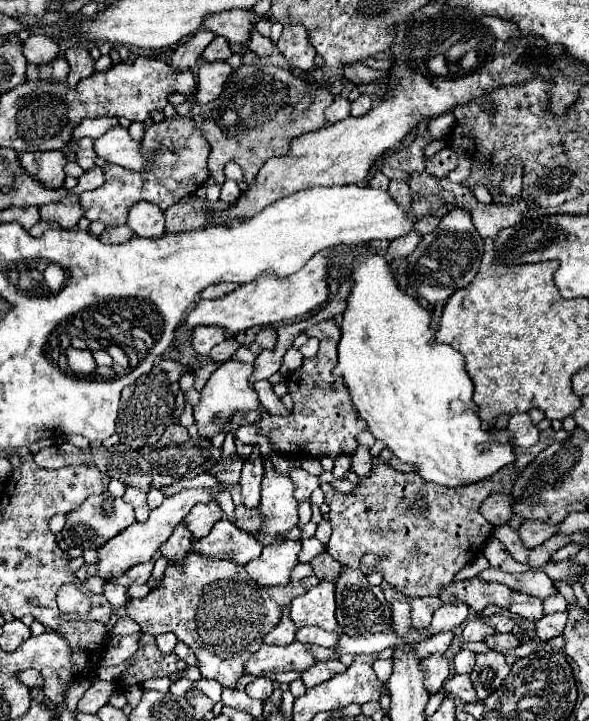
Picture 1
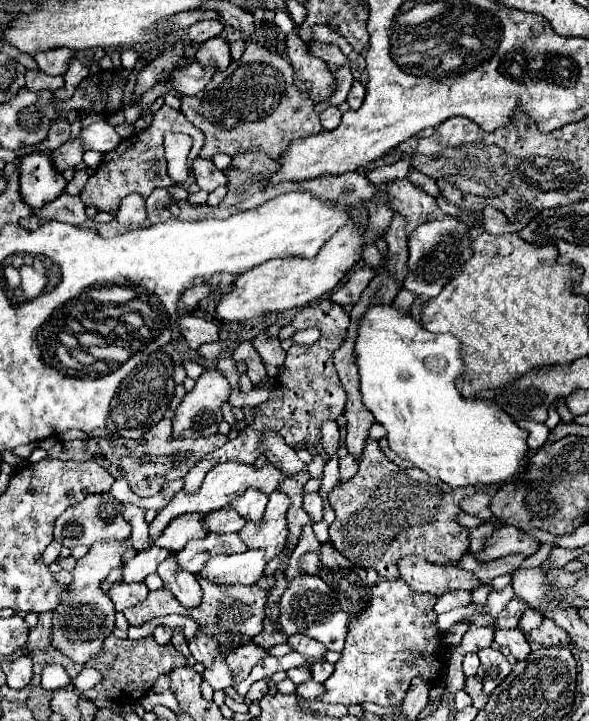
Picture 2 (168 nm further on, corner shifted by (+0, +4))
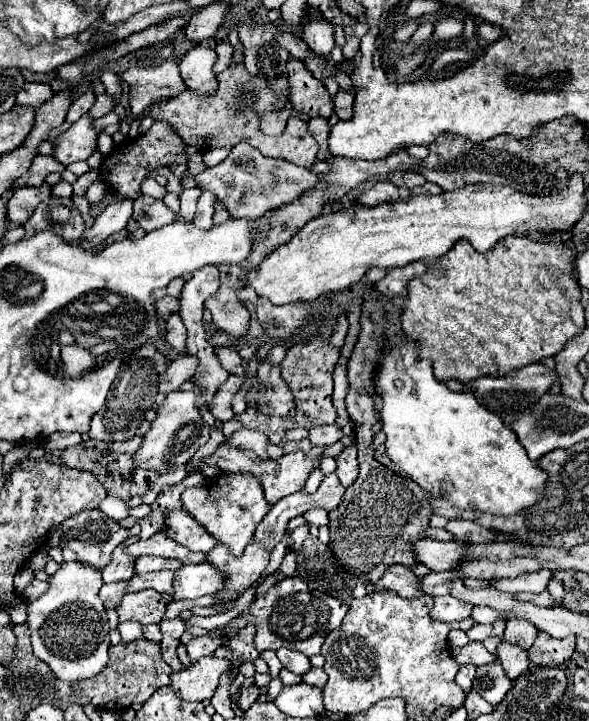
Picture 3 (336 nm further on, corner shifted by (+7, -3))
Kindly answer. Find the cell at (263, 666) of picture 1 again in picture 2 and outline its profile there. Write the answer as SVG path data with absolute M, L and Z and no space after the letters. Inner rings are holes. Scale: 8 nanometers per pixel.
M248 643L248 645L242 645L242 647L234 649L232 653L228 653L226 663L230 667L230 673L232 673L234 681L240 683L240 681L244 681L248 677L252 667L258 661L262 661L264 657L266 657L266 651L262 647L258 647L256 643Z

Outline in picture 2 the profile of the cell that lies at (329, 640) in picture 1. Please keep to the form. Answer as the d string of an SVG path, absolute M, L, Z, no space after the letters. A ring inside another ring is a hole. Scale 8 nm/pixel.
M306 635L288 637L288 645L296 653L300 653L306 661L318 661L326 653L326 647L320 641L314 641L312 637L306 637Z

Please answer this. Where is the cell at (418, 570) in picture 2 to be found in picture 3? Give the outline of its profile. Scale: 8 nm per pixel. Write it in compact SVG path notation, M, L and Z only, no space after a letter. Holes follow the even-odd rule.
M393 564L375 586L381 588L381 590L393 590L401 598L421 598L421 596L425 596L425 592L419 586L419 578L413 574L413 568L401 566L401 564Z

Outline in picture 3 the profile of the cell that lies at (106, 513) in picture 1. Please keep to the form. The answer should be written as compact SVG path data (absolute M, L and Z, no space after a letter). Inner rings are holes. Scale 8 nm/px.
M85 510L71 518L67 518L57 532L49 536L51 548L71 548L77 554L77 560L83 564L93 564L95 568L105 568L111 562L113 550L129 536L125 528L121 528L113 518L105 516L101 510Z

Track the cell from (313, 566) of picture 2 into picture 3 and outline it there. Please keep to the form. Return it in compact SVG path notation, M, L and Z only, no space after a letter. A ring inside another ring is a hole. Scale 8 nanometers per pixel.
M289 550L289 552L285 554L279 572L281 572L283 576L295 576L295 572L297 572L297 556L295 556L295 552Z

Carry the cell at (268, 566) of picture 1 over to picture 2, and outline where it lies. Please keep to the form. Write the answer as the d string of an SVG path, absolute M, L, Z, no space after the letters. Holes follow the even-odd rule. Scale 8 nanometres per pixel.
M264 549L244 551L240 555L216 555L204 565L200 577L216 581L218 585L254 585L262 579L264 569Z

